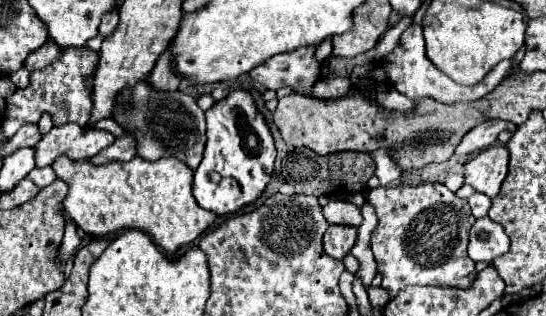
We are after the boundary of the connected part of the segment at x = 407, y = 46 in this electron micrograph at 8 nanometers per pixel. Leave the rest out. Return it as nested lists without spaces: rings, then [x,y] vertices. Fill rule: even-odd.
[[[408,26],[404,30],[404,34],[400,36],[398,40],[398,46],[394,48],[392,54],[388,54],[382,62],[382,68],[384,72],[388,74],[388,82],[394,90],[398,90],[400,94],[406,94],[408,98],[418,98],[418,96],[432,96],[436,98],[438,102],[444,102],[444,104],[450,104],[450,102],[458,102],[458,100],[464,100],[464,102],[472,102],[472,100],[478,100],[482,96],[486,96],[490,90],[494,90],[514,68],[516,64],[512,60],[502,60],[500,64],[496,64],[482,82],[474,84],[474,86],[460,86],[456,84],[454,80],[450,82],[450,78],[440,72],[424,54],[424,38],[422,38],[422,28],[420,26]]]

